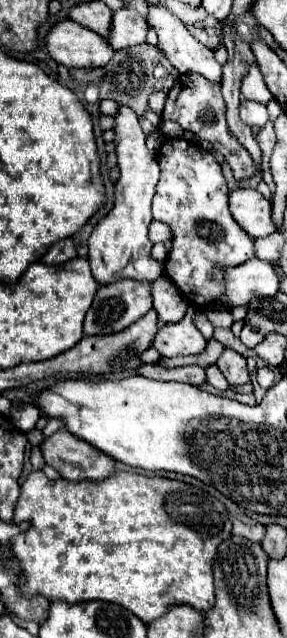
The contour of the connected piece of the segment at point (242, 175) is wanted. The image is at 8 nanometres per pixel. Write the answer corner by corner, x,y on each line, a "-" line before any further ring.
199,73
179,75
179,81
173,85
173,89
167,95
163,119
177,121
185,131
191,131
199,139
207,139
211,145
215,145
215,149
225,157
225,161
233,169
233,177
237,181
247,181
259,171
259,165
251,159
247,149
235,139
235,135
229,133
229,127
225,123
225,101
221,95
221,87
217,83
211,83
203,75

